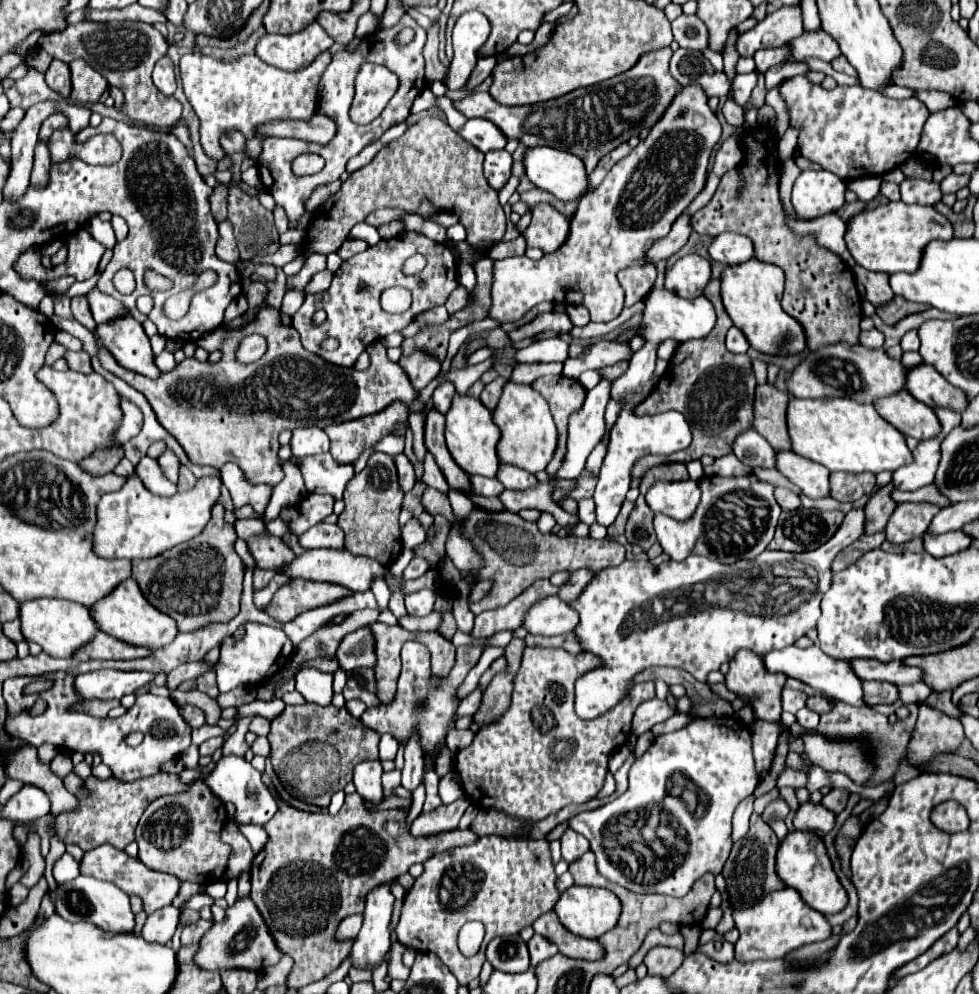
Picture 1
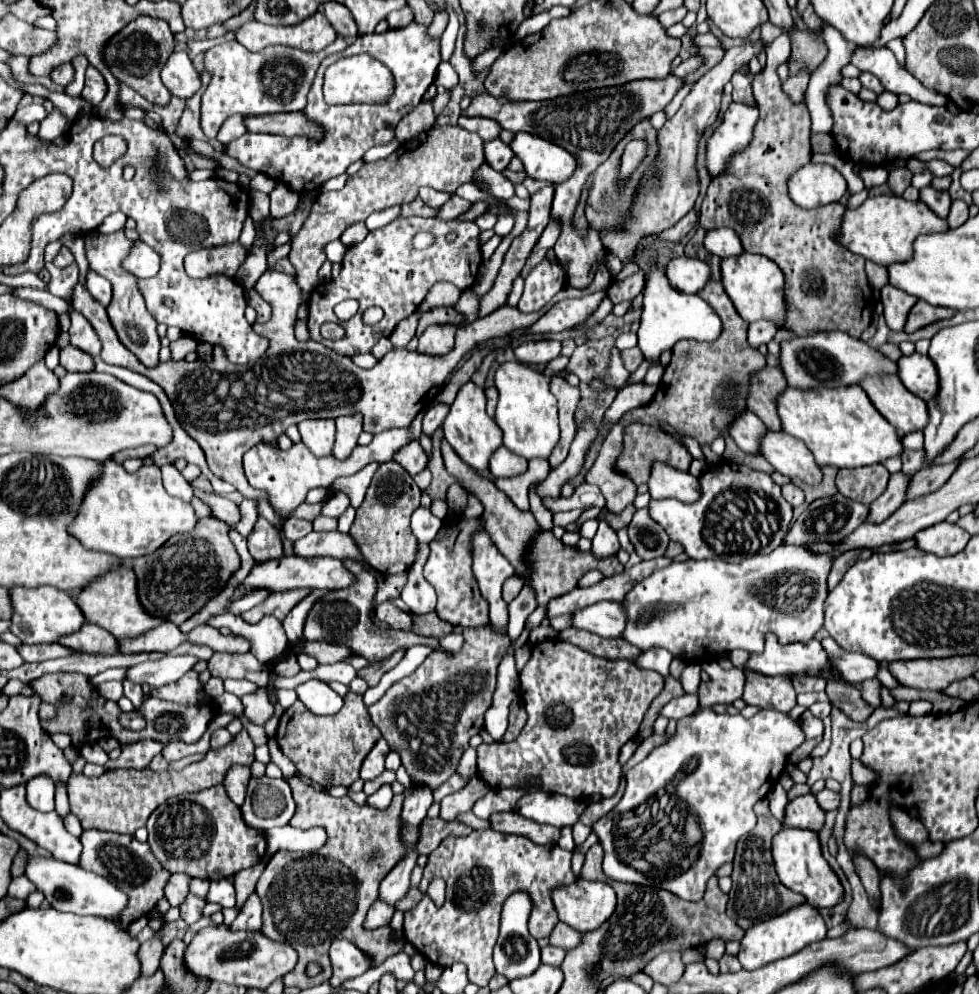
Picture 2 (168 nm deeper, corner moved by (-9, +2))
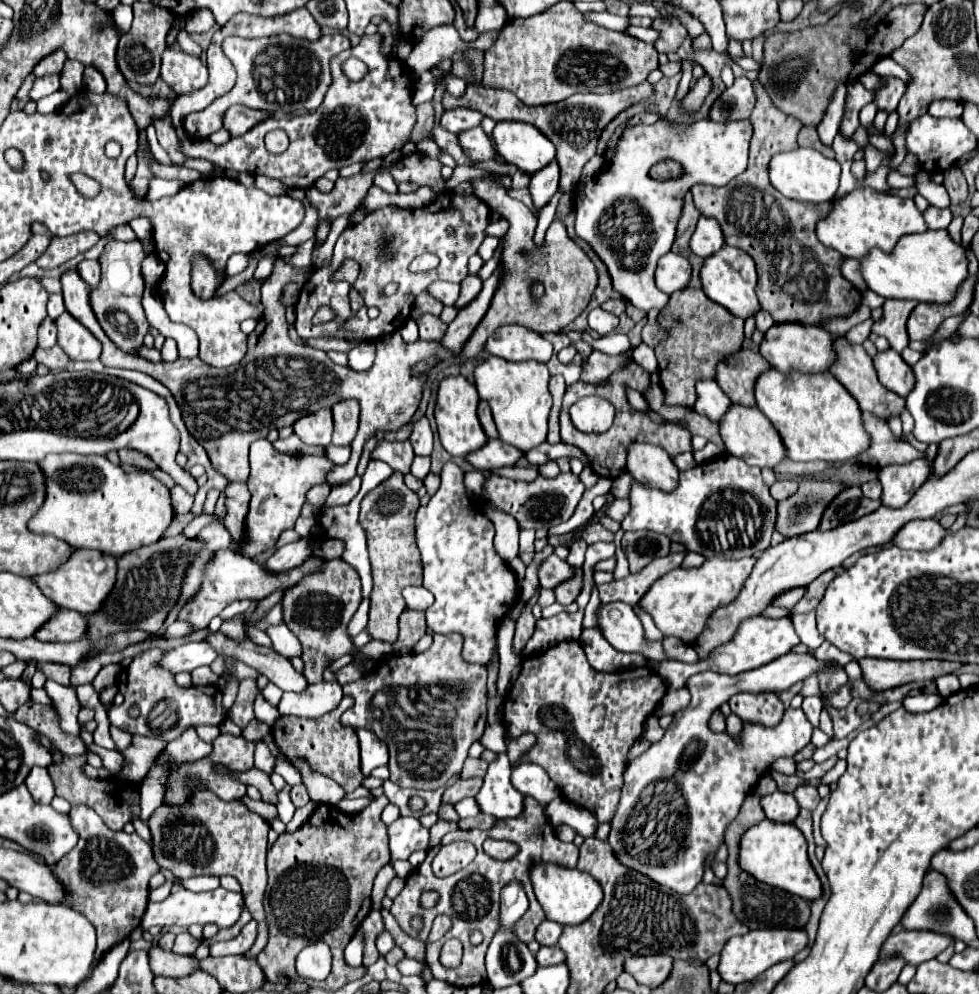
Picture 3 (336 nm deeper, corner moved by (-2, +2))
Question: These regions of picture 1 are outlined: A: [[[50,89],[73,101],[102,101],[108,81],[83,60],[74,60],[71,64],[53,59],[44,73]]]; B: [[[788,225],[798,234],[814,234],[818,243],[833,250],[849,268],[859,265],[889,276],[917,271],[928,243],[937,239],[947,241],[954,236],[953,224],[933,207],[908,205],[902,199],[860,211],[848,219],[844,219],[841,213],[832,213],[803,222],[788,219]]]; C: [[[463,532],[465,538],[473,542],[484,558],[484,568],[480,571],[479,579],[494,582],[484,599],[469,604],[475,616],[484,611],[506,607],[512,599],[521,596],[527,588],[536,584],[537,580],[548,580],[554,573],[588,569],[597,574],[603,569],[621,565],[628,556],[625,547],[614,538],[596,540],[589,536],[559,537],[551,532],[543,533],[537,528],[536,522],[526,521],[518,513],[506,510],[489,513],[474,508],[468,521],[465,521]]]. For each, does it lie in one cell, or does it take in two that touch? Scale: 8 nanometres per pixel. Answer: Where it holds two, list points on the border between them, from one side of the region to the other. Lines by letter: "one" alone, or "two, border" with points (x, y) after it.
A: two, border (69, 64), (71, 79), (70, 97)
B: two, border (845, 219), (843, 240), (851, 258), (856, 264)
C: one

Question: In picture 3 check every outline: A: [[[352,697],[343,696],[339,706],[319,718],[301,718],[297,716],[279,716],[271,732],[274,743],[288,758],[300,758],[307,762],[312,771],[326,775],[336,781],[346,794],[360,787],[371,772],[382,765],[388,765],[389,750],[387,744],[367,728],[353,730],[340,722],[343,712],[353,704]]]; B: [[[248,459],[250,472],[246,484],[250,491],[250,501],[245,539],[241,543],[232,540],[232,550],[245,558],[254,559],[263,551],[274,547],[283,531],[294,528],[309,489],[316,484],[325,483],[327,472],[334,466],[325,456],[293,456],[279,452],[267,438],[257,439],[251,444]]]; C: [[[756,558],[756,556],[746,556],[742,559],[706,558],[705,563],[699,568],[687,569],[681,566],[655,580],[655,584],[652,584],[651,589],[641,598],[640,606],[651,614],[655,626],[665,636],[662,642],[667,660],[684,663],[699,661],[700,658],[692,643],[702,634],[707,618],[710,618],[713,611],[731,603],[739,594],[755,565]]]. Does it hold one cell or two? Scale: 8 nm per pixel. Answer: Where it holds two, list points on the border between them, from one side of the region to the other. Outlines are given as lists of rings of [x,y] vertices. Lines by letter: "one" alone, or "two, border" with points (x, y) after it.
A: two, border (356, 730), (360, 770), (365, 777)
B: one
C: two, border (665, 636), (677, 636), (684, 642), (691, 644)

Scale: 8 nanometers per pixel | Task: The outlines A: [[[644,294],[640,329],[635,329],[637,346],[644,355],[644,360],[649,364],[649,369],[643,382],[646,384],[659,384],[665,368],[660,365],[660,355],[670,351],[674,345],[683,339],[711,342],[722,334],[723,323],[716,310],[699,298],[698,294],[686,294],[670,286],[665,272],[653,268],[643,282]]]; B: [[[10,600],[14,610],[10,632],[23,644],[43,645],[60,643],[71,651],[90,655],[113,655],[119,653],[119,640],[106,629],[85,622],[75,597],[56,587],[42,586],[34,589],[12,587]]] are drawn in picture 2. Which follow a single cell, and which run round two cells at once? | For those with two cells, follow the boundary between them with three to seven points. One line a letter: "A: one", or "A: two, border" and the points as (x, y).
A: one
B: two, border (85, 622), (77, 630), (62, 636), (58, 642)

